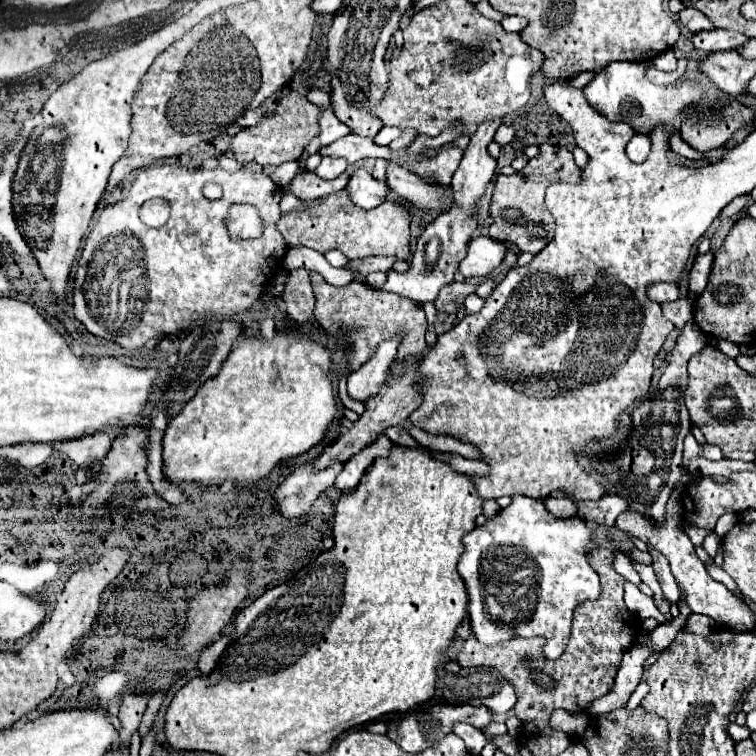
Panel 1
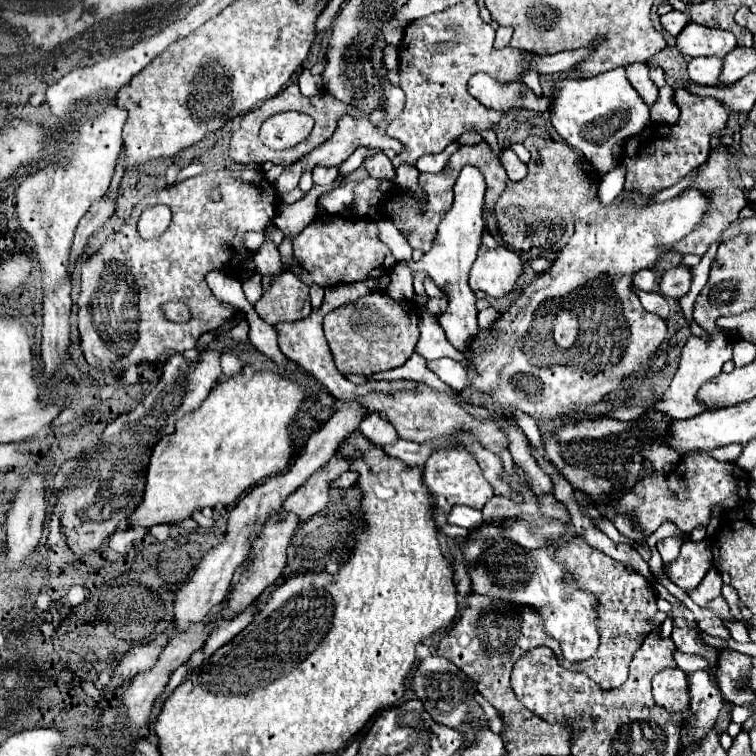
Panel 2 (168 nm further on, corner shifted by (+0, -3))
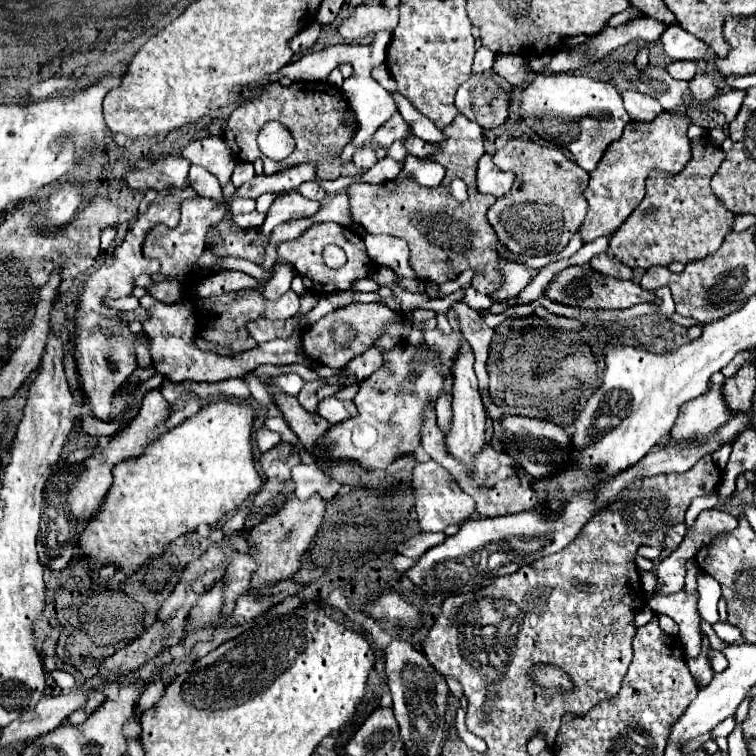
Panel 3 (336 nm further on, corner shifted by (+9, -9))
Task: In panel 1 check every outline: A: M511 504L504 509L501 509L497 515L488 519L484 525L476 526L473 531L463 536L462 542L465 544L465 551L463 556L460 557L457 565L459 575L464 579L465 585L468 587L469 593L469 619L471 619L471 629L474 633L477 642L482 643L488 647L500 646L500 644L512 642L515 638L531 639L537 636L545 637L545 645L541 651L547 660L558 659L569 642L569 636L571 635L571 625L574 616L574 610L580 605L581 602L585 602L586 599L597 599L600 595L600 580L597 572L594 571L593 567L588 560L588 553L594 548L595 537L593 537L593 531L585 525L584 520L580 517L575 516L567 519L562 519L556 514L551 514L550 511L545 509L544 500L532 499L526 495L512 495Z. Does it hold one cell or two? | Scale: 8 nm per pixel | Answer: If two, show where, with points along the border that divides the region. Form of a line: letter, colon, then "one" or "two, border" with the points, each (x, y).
A: one

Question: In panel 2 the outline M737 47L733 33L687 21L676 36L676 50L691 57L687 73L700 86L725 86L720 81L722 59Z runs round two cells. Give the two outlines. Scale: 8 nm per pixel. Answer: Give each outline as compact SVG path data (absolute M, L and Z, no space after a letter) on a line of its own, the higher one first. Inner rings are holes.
M687 21L676 36L676 50L686 57L725 58L737 47L733 33Z
M697 57L690 60L687 73L689 79L700 86L725 86L720 81L722 58Z

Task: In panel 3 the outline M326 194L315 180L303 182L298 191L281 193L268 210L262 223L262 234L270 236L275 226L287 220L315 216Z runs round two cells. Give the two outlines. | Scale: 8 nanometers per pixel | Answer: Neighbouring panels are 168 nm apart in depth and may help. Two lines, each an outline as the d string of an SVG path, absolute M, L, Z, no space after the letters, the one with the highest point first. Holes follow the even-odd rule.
M315 180L303 182L298 188L298 192L301 196L304 196L304 198L308 198L308 200L321 202L327 196L324 188L321 188L321 186L319 186L318 182L315 182Z
M298 191L281 193L270 206L262 223L262 234L270 236L275 226L290 219L301 219L315 216L320 211L321 201L308 200Z

